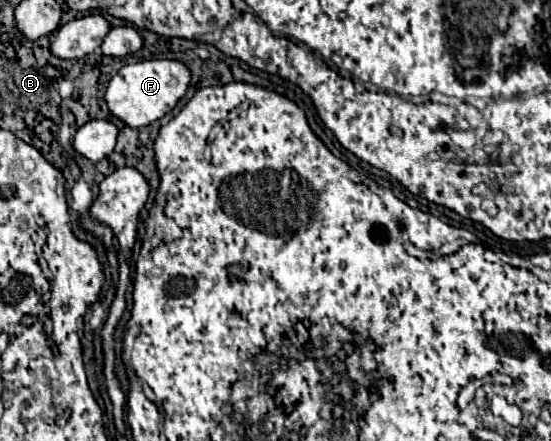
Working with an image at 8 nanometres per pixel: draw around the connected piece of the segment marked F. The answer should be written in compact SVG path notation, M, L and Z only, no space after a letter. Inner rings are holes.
M140 61L136 65L124 65L110 81L106 91L106 103L110 113L122 119L128 127L144 127L170 113L176 103L186 95L190 85L190 69L180 61Z

